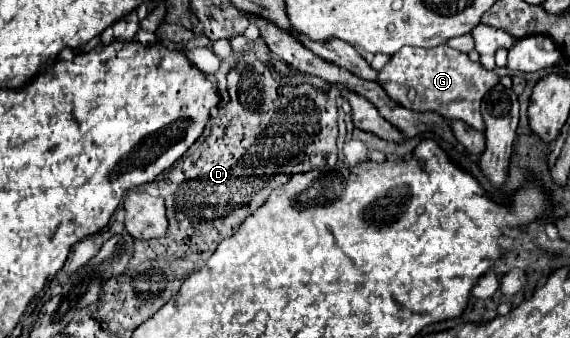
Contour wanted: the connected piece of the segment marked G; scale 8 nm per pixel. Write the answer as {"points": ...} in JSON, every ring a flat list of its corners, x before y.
{"points":[[405,46,397,54,393,54,391,60,381,68,377,82,401,106,407,106,407,108,419,110,419,112,437,112,437,114,441,114,445,118,463,120,475,130,483,130,485,126,483,126,483,120,481,120,479,106,481,106,483,96,499,82,499,76,493,70,487,70,483,64,471,62,467,54,463,54,459,50,453,50,449,46,435,46,435,48,411,48,411,46]]}

